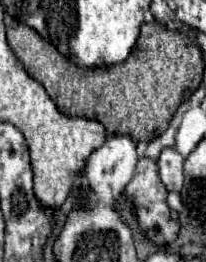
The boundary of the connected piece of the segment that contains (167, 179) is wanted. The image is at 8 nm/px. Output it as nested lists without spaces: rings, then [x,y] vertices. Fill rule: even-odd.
[[[165,148],[157,160],[159,176],[171,192],[179,192],[183,188],[183,162],[185,158],[175,148]]]

